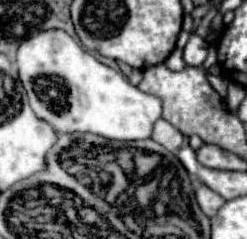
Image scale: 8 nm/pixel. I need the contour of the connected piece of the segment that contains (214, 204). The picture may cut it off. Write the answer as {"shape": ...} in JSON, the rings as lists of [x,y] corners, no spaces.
{"shape":[[[200,186],[198,190],[196,190],[196,200],[198,200],[198,206],[202,208],[202,212],[208,216],[208,218],[212,218],[212,216],[216,216],[216,212],[224,206],[224,198],[220,196],[220,194],[216,194],[214,190],[210,190],[208,186]]]}

